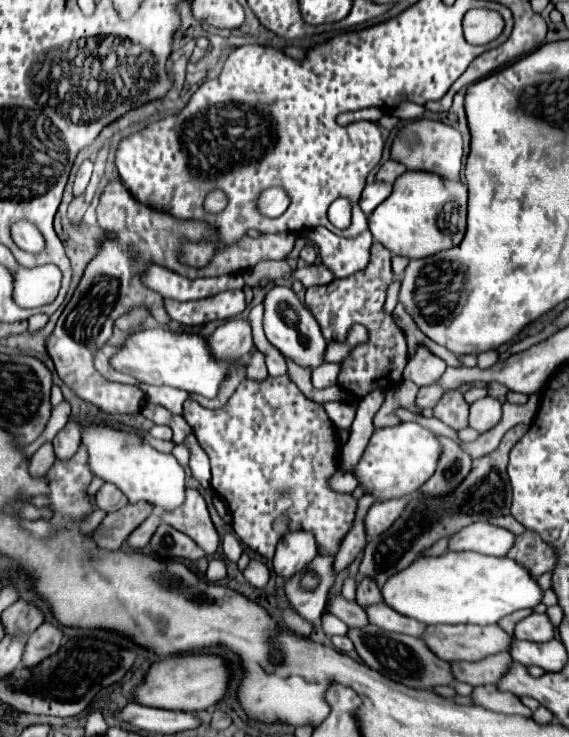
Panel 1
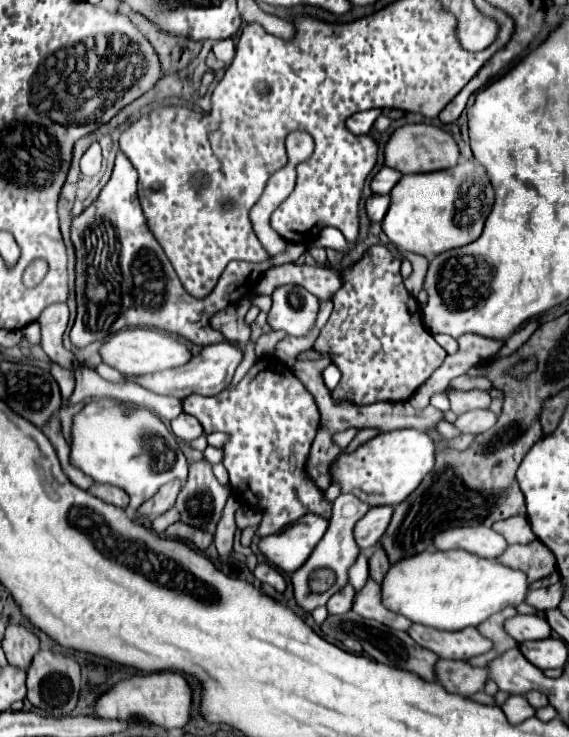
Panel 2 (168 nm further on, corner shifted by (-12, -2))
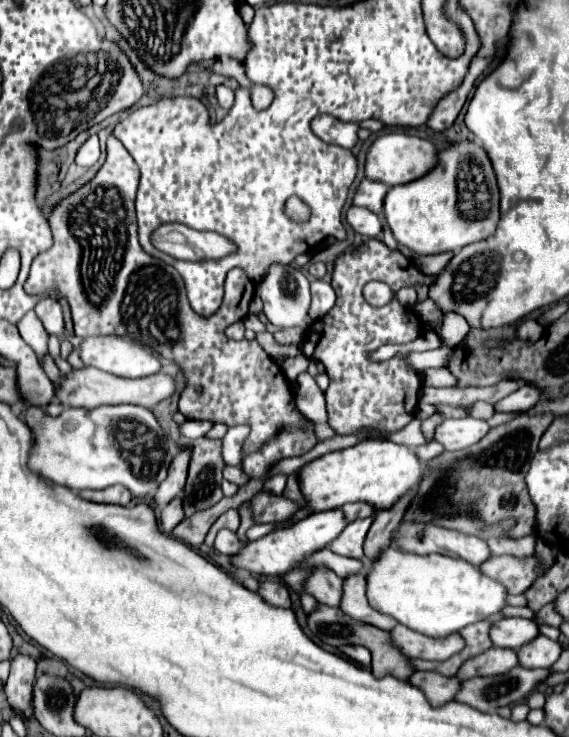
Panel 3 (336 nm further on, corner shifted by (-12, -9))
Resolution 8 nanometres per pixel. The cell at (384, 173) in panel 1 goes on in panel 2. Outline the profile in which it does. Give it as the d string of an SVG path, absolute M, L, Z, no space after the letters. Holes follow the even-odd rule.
M382 167L374 179L370 181L370 189L374 195L388 195L392 191L392 187L398 183L402 175L396 171L396 169L390 169L390 167Z

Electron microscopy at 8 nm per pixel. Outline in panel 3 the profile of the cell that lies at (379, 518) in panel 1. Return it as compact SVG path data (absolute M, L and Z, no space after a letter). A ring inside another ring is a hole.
M374 516L370 518L364 518L364 520L356 520L352 524L348 524L342 534L332 540L330 544L330 550L340 554L340 556L350 556L350 558L364 558L364 552L362 552L362 544L364 544L364 538L370 530L374 522Z

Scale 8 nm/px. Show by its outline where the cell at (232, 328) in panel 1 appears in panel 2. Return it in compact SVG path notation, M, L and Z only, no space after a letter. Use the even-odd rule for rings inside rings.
M216 343L216 345L204 347L196 357L192 357L192 361L188 361L188 365L180 365L176 369L168 369L168 371L160 371L160 373L150 373L144 377L130 377L130 375L124 375L124 377L126 377L126 381L138 383L140 387L144 387L152 393L172 395L178 399L186 399L192 393L218 395L220 391L224 391L230 385L234 371L236 371L238 363L242 361L242 355L244 355L242 347L234 347L230 343Z

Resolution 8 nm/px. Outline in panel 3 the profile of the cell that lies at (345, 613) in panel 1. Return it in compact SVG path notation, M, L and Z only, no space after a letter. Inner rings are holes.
M316 568L316 572L312 572L312 580L308 580L308 594L314 596L320 604L340 608L342 586L344 580L340 580L332 570L324 572L324 568Z

